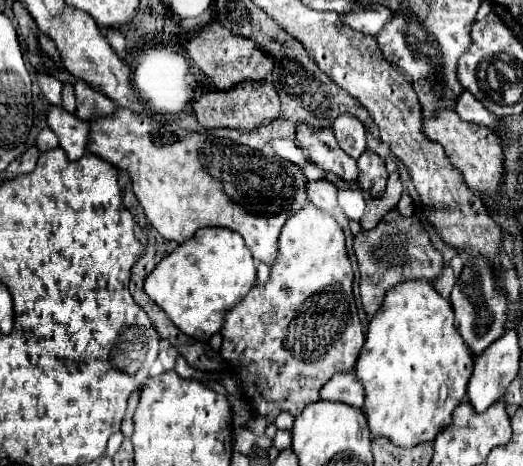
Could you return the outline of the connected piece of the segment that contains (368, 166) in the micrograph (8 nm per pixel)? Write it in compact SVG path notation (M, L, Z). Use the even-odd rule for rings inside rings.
M365 151L359 159L357 159L357 167L361 171L359 175L359 187L369 191L371 195L381 195L387 183L387 167L385 167L385 159L375 153L375 151Z

